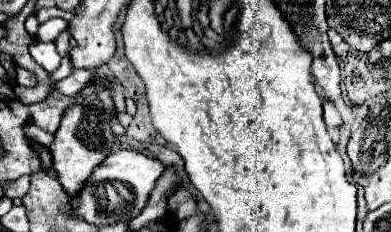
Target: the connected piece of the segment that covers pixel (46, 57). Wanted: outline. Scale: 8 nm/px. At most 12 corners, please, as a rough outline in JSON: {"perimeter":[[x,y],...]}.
{"perimeter":[[32,37],[30,55],[46,71],[60,67],[54,41]]}

